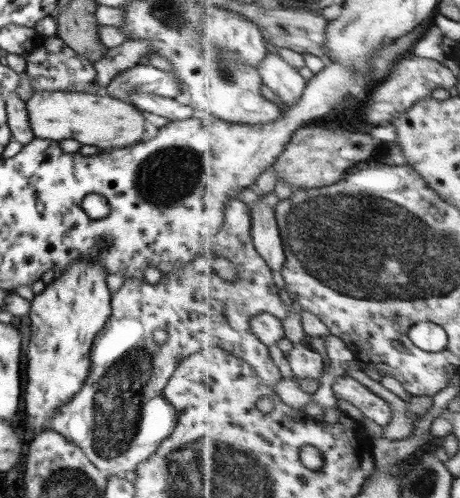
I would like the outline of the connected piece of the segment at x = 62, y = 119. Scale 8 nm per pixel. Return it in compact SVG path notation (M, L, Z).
M35 91L25 104L36 138L58 142L74 139L82 145L109 150L131 146L144 136L146 119L142 112L130 101L110 97L106 93Z

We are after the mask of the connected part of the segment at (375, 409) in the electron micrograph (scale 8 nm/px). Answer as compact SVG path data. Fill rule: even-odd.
M346 374L335 380L335 393L338 398L355 405L363 415L371 421L386 427L392 424L394 412L388 400L376 394L375 390L367 388L360 377Z

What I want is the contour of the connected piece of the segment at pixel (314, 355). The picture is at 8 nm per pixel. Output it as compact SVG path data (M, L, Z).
M294 344L294 348L290 352L286 353L284 349L283 352L296 378L321 380L326 368L322 354L315 352L308 345L304 346L304 344Z

